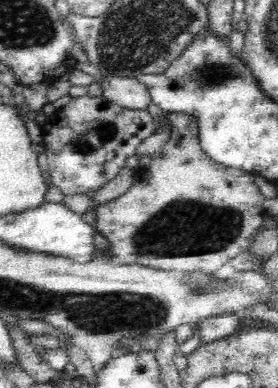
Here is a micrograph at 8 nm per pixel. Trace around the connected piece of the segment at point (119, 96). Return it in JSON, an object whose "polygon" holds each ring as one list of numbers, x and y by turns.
{"polygon":[[105,75,103,81,95,79,95,83,101,85,103,97,107,101,113,101,125,107,133,107,133,109,147,109,147,105,151,103,147,85,141,83,135,75,133,77]]}

